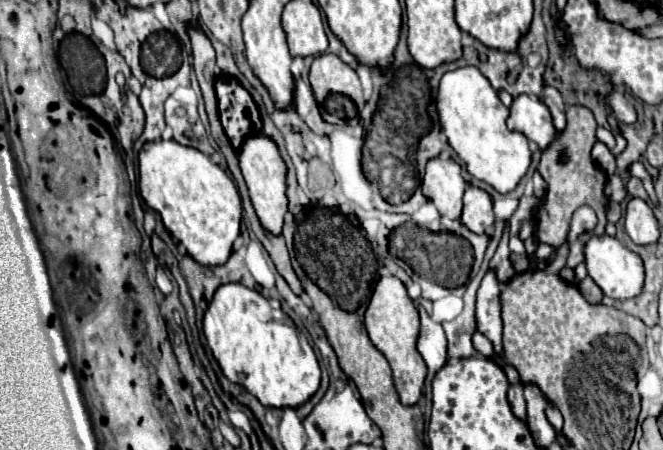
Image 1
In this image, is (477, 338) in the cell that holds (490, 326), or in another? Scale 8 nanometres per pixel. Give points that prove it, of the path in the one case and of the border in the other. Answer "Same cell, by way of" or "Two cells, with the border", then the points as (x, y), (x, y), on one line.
Two cells, with the border (477, 330), (480, 331), (480, 333), (483, 333), (493, 343), (495, 354)

